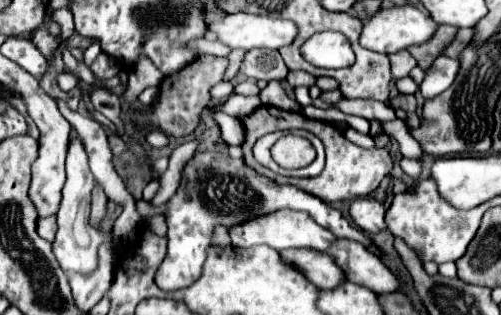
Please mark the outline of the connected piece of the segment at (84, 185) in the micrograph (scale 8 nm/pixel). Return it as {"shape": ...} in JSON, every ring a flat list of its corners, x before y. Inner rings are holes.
{"shape":[[79,138,71,140,69,152,67,152,67,182,63,186,63,200,61,208,57,212,57,236,53,242,53,252,65,272,79,272,79,274,91,274,97,268,97,250,99,244,112,240,112,232,104,232,91,228,89,214,91,214,91,190,95,186,95,178,89,170,87,152]]}

